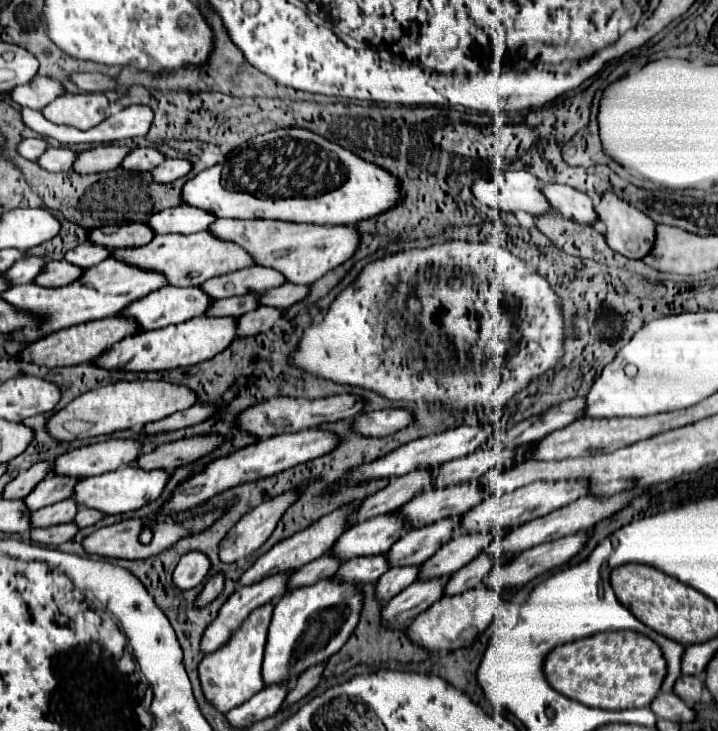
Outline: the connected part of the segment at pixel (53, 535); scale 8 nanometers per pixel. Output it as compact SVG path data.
M75 522L59 524L59 526L47 526L47 528L33 528L31 530L31 540L37 544L45 546L59 546L67 540L71 540L79 532Z

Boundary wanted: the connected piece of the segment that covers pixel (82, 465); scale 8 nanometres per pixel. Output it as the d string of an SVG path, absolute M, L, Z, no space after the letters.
M121 438L81 446L77 450L71 450L69 454L59 456L55 460L53 474L89 478L113 472L121 466L131 466L133 462L137 462L137 458L143 456L143 448L145 446L139 440L121 440Z

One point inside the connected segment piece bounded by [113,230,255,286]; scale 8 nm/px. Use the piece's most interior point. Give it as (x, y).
(190, 260)

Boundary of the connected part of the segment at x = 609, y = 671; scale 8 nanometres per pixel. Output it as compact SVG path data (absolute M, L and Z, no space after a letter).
M599 632L585 640L575 640L555 648L547 656L545 676L555 690L585 706L629 710L645 708L655 700L667 676L667 662L661 648L639 632Z

